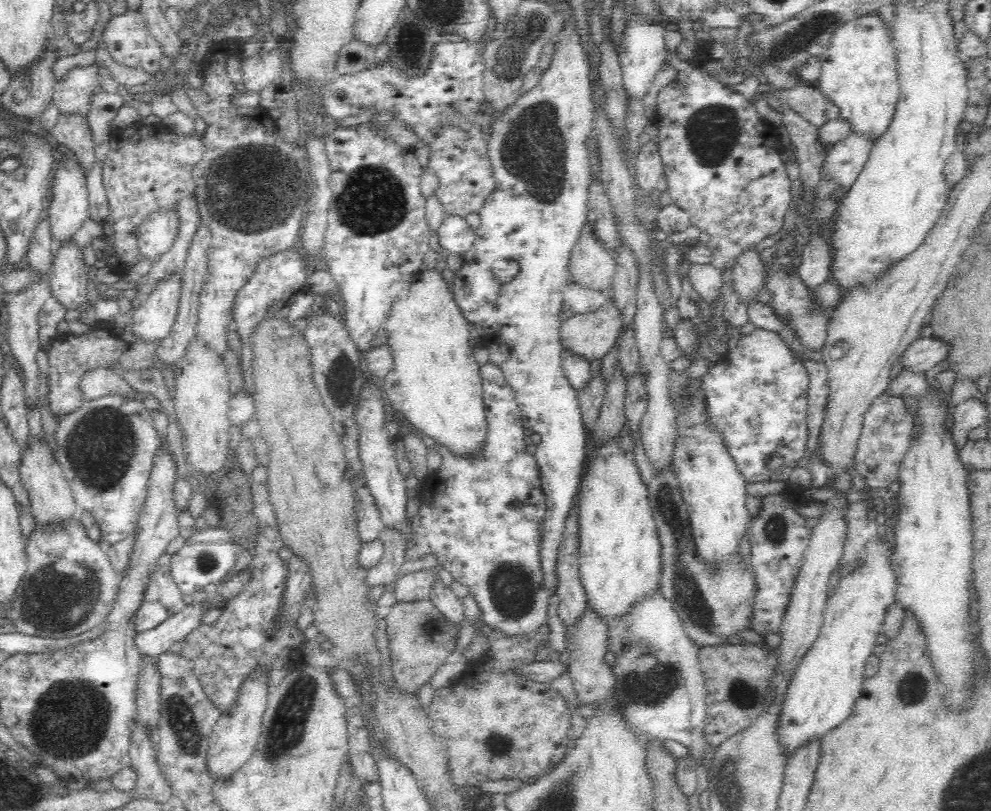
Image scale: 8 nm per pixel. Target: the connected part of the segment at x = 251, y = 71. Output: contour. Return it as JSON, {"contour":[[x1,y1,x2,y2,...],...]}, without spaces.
{"contour":[[278,46,272,50,264,50,262,47,256,54,244,58,242,91,260,92,276,78,282,76,284,62,287,60,289,60,289,54]]}

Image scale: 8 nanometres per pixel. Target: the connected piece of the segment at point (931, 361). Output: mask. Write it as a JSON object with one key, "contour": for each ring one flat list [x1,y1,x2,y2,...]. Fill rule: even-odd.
{"contour":[[928,333,909,344,899,359,900,366,906,365,908,369,922,374,943,360,948,360,950,352,952,344]]}

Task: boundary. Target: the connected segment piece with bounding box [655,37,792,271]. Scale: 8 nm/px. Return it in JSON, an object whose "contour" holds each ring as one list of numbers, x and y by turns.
{"contour":[[706,37,698,41,698,52,692,58,683,58,678,51,670,52,668,67,674,71,672,82,660,90,657,98,656,126,658,126,658,146,662,163,662,180,668,183,667,192,672,202,690,215,691,224,709,234,706,243,711,250,711,265,718,270,733,270,738,255,752,243,782,230,784,214,792,202,792,186,782,163,782,153,786,148,780,144,776,126,770,124,768,146,764,146,763,120,756,108,738,90,722,84,704,66,714,62,710,58,712,42]]}

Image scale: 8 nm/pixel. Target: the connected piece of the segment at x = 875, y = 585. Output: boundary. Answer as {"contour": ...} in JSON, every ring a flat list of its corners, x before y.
{"contour":[[880,528,874,538,862,545,859,554,862,564,840,577,827,597,818,638,798,666,780,712,778,735,788,754,812,737,821,737,850,716,862,690,865,666,876,646,876,636,886,613,898,604,898,576,893,568,896,550,895,542,888,540]]}

